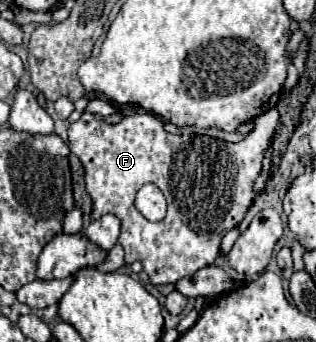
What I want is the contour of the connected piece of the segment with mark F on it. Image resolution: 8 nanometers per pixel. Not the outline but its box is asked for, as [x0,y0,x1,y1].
[69,108,279,284]

